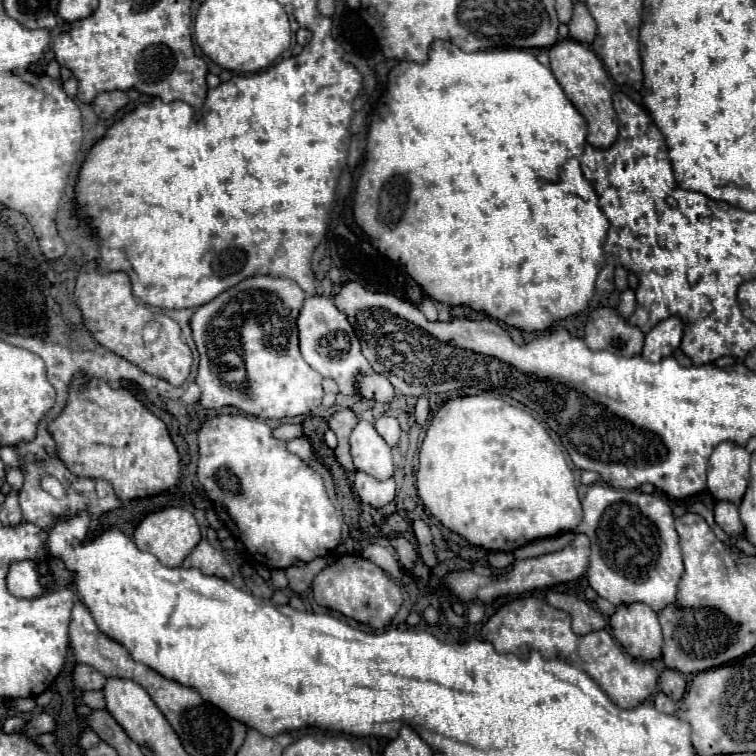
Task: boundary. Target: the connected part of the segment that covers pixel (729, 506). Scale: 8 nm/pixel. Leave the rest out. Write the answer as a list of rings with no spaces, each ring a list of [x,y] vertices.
[[[717,500],[713,506],[715,512],[715,522],[729,534],[729,536],[741,536],[741,520],[739,520],[739,510],[733,502],[727,500]]]

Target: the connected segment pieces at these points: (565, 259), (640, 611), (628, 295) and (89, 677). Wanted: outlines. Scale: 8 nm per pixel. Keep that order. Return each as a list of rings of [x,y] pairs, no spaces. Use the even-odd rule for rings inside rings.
[[[437,40],[433,42],[431,50],[429,50],[429,60],[427,64],[417,64],[417,62],[399,62],[391,72],[389,72],[387,88],[378,100],[378,103],[373,111],[371,123],[367,133],[367,154],[365,154],[365,161],[363,165],[363,172],[357,180],[357,188],[355,188],[355,222],[365,230],[365,234],[371,238],[371,244],[385,256],[389,256],[395,264],[401,264],[407,274],[433,298],[433,300],[439,300],[439,302],[447,302],[447,304],[453,304],[453,306],[459,306],[459,304],[465,304],[465,306],[471,306],[473,310],[481,310],[497,320],[503,320],[511,326],[517,326],[521,330],[545,330],[549,328],[553,322],[557,320],[563,320],[565,316],[571,316],[571,314],[577,314],[581,310],[587,308],[589,300],[593,298],[593,292],[595,292],[595,280],[597,280],[597,274],[601,270],[601,266],[605,264],[605,254],[603,254],[603,242],[605,242],[605,236],[607,236],[607,228],[609,228],[609,222],[605,218],[605,214],[601,212],[599,208],[599,202],[597,202],[597,194],[593,190],[593,186],[589,184],[589,180],[585,180],[583,172],[581,172],[581,154],[583,154],[583,146],[585,146],[585,136],[587,136],[587,124],[585,124],[585,118],[577,112],[577,108],[571,104],[571,100],[565,96],[563,88],[559,86],[559,82],[555,80],[553,72],[545,66],[541,68],[539,60],[531,49],[523,48],[505,48],[505,50],[479,50],[477,52],[463,52],[459,50],[455,44],[451,42],[445,42],[445,40]]]
[[[641,602],[621,604],[609,618],[609,626],[625,652],[639,660],[661,658],[661,626],[657,614]]]
[[[627,288],[627,290],[621,292],[617,310],[619,310],[619,314],[621,314],[623,318],[629,318],[629,316],[633,314],[633,310],[635,310],[635,292],[633,292],[631,288]]]
[[[77,664],[73,670],[73,684],[81,692],[85,690],[101,690],[105,684],[105,676],[101,676],[97,670],[85,664]]]

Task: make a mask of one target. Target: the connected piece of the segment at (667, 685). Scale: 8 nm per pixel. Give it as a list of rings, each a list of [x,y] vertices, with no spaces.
[[[665,670],[659,678],[659,686],[661,686],[661,692],[665,692],[675,702],[683,698],[685,688],[687,688],[683,674],[679,674],[677,670]]]

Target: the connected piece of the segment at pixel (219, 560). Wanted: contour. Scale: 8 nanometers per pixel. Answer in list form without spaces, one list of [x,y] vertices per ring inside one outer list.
[[[205,538],[189,554],[189,564],[193,568],[209,574],[209,576],[221,576],[221,578],[227,578],[227,580],[231,578],[231,566],[229,566],[229,562]]]

